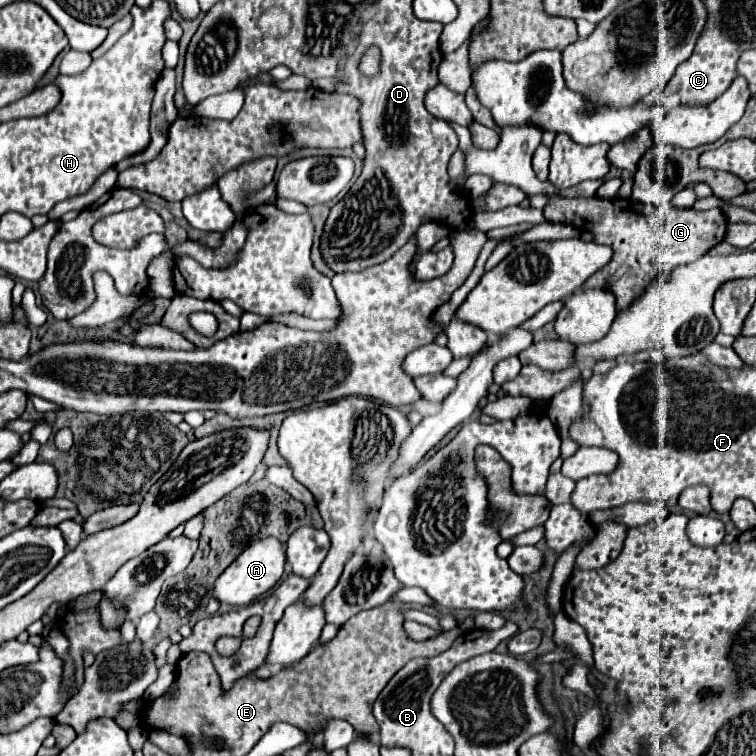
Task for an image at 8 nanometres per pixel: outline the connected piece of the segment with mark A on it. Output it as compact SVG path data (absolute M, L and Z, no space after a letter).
M261 538L249 544L247 550L241 552L241 556L237 556L237 560L233 560L231 566L225 568L225 572L217 578L215 598L221 600L223 604L233 604L233 606L251 604L279 582L283 570L285 570L285 548L279 542L279 538Z

